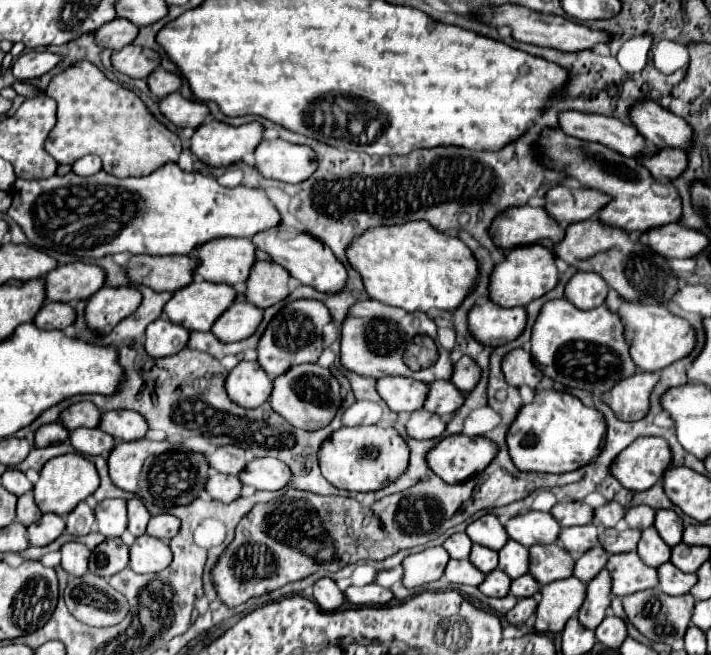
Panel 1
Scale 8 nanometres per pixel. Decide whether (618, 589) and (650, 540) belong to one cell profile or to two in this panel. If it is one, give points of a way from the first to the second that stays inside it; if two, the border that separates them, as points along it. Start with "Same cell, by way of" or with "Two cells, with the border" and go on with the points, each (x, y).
Two cells, with the border (636, 551), (639, 554), (639, 557), (641, 557), (641, 559), (647, 565), (649, 565), (649, 567), (654, 567), (655, 569), (657, 569)

